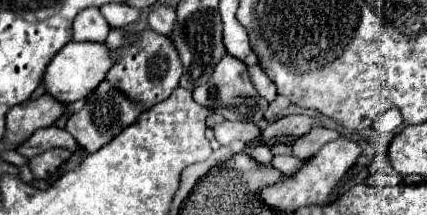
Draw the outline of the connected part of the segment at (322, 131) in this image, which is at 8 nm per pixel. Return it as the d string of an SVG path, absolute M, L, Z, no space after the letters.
M315 128L309 134L297 138L297 158L307 160L309 156L313 156L323 144L337 140L341 134L337 130L329 130L329 128Z

